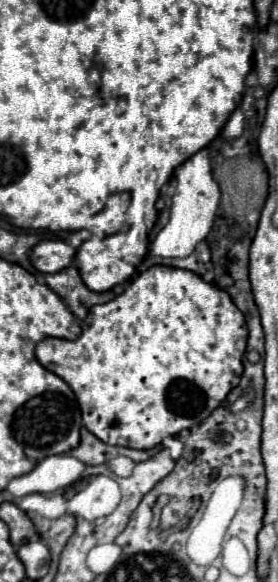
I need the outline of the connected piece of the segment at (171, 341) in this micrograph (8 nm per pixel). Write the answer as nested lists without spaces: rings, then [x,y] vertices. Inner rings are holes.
[[[152,265],[150,269],[138,273],[122,295],[114,297],[112,301],[108,301],[104,305],[94,305],[94,309],[90,309],[88,317],[82,321],[82,333],[78,339],[74,339],[74,341],[58,339],[58,337],[42,339],[36,345],[36,359],[72,387],[74,395],[78,397],[84,427],[90,429],[100,441],[106,441],[108,445],[130,447],[130,449],[152,449],[158,443],[162,443],[162,439],[172,437],[172,435],[180,433],[182,429],[190,429],[190,427],[196,427],[198,423],[202,423],[222,403],[222,397],[226,397],[226,393],[230,393],[230,389],[234,389],[234,385],[238,385],[240,375],[242,375],[242,353],[246,351],[246,337],[248,337],[248,333],[246,333],[244,315],[238,311],[238,307],[232,303],[232,299],[226,297],[226,293],[222,293],[222,289],[218,289],[212,283],[202,281],[202,277],[198,277],[196,273],[190,273],[186,269]]]

